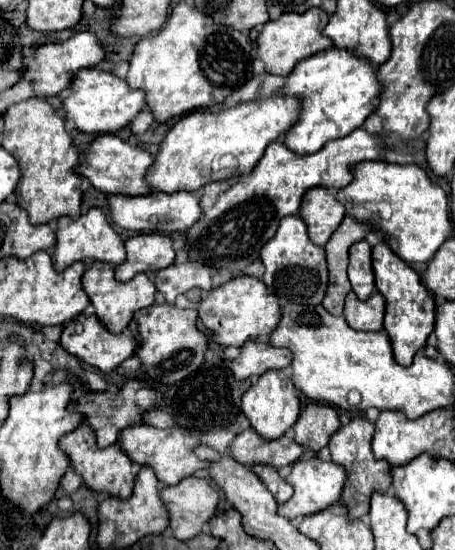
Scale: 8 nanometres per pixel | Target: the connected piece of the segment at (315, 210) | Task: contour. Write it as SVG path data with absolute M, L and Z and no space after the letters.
M327 187L309 189L303 197L299 215L305 219L311 241L325 247L345 217L345 207Z

